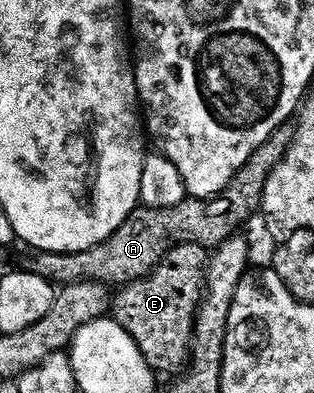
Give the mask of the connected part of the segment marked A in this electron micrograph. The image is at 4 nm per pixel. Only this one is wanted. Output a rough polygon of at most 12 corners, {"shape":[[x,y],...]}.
{"shape":[[285,122],[209,199],[144,207],[80,251],[28,250],[55,285],[122,285],[177,243],[214,249],[259,211]]}

